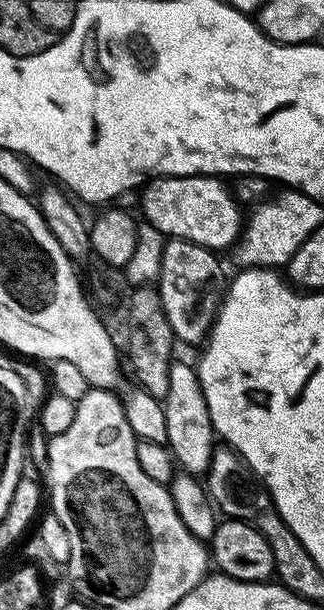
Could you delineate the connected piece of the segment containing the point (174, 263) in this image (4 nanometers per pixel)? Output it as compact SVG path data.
M181 238L167 239L161 245L156 289L175 337L182 343L203 343L212 331L216 312L227 289L227 277L213 251Z

